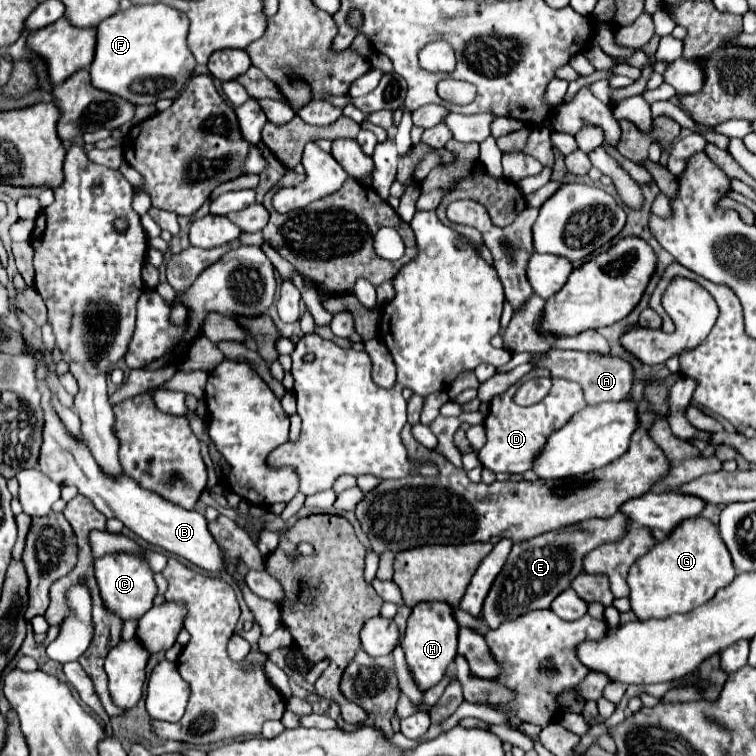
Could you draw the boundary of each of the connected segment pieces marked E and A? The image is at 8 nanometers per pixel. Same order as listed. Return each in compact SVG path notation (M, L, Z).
M616 512L614 516L604 520L600 518L576 524L574 530L544 532L532 540L514 544L502 572L496 576L488 598L484 600L482 616L488 622L488 626L498 628L504 620L514 620L532 610L550 608L552 600L560 592L568 590L572 580L584 572L584 556L606 542L622 540L626 536L628 526L628 516Z
M550 350L550 354L536 362L538 366L544 366L552 372L552 376L576 380L584 388L586 402L590 406L602 404L602 402L620 402L628 394L632 386L632 366L626 360L620 358L602 358L596 352L574 352L574 350Z

